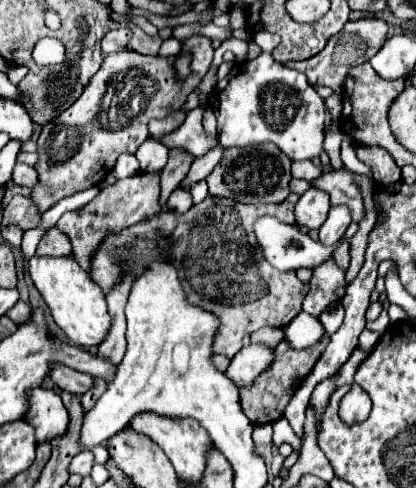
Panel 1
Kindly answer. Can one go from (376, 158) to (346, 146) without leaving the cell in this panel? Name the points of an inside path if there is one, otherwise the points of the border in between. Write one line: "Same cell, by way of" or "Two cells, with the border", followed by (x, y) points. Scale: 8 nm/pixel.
Two cells, with the border (354, 142), (353, 147), (355, 147), (355, 153), (357, 153), (357, 157), (365, 165), (369, 166), (372, 169), (375, 181)

